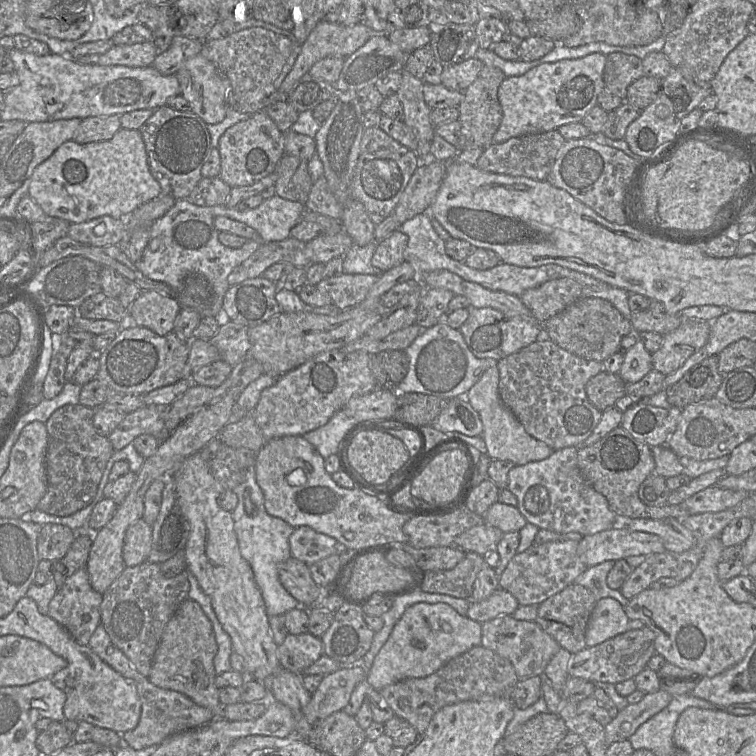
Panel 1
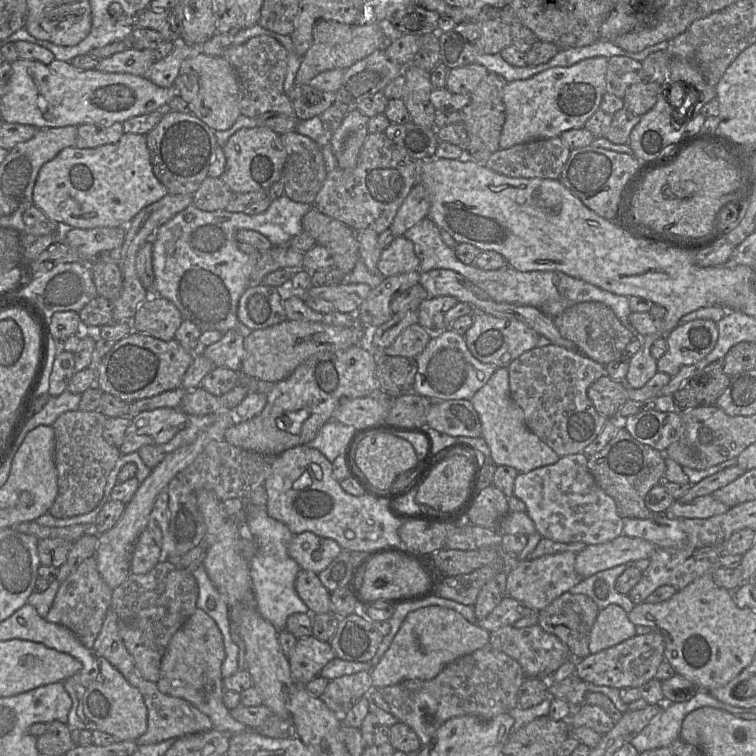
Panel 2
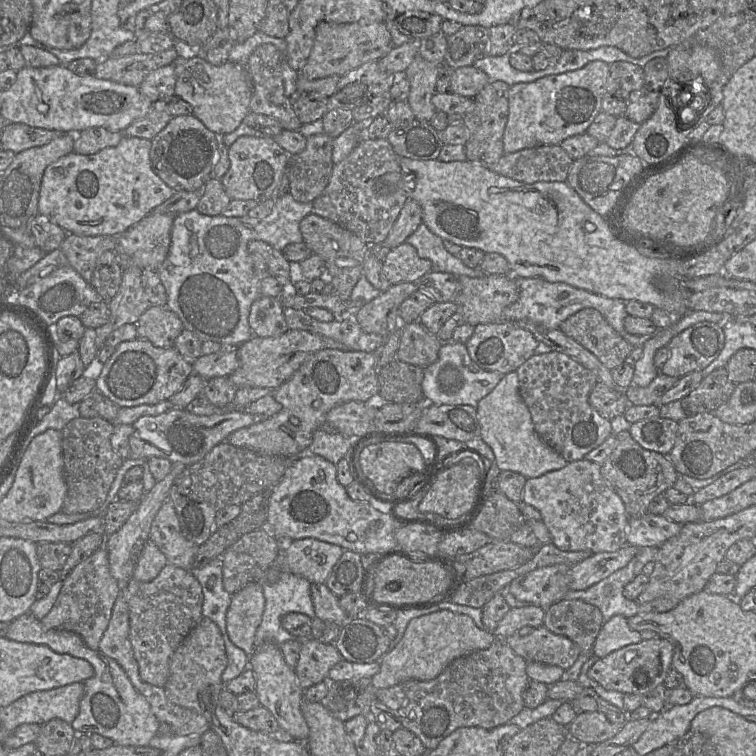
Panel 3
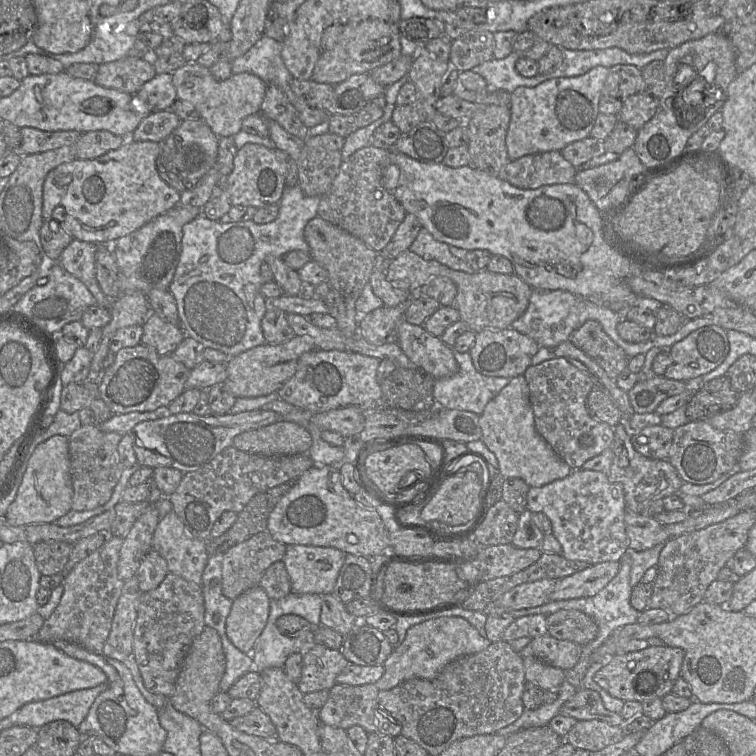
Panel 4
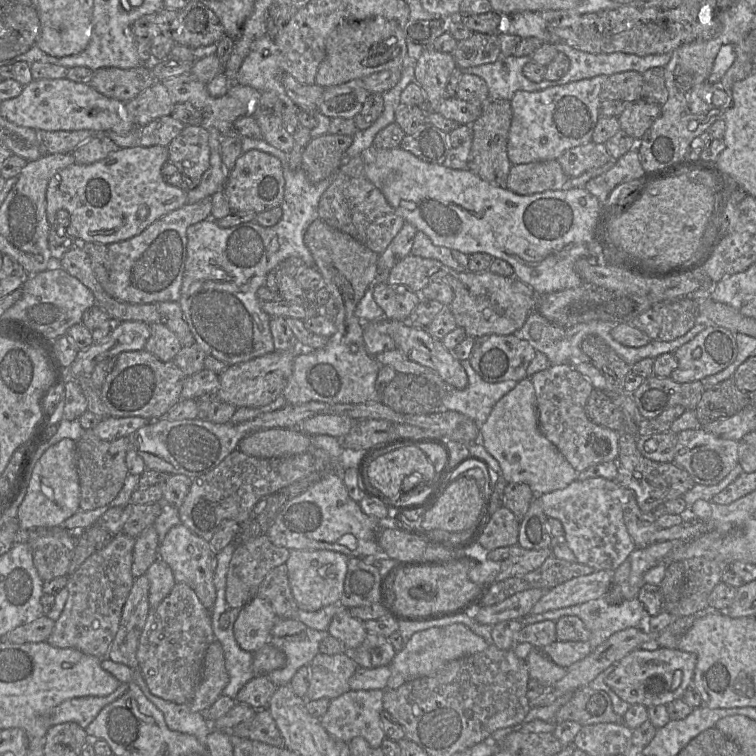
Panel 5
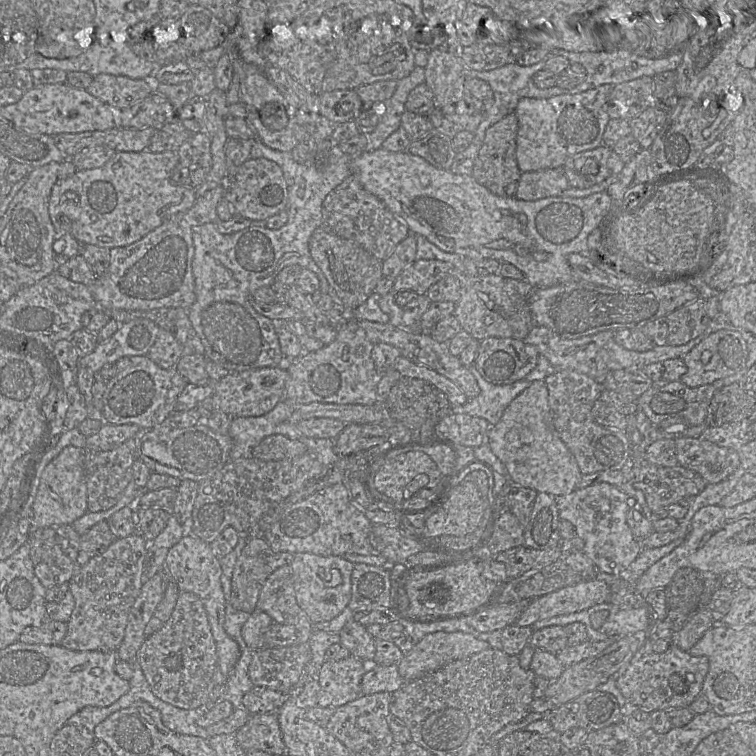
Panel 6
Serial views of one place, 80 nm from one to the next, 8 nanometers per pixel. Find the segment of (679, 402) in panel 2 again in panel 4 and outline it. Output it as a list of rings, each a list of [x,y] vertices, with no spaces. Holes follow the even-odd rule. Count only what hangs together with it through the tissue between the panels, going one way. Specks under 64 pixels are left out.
[[[727,374],[714,378],[706,382],[685,405],[687,417],[690,421],[708,421],[734,408],[740,396]]]

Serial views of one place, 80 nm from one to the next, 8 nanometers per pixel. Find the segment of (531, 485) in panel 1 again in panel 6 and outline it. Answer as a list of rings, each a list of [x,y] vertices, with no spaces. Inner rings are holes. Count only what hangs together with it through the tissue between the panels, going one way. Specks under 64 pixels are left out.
[[[600,482],[577,488],[570,494],[555,496],[555,501],[560,518],[574,526],[577,536],[584,541],[582,552],[597,569],[609,576],[624,574],[641,551],[626,521],[628,496],[617,486]]]

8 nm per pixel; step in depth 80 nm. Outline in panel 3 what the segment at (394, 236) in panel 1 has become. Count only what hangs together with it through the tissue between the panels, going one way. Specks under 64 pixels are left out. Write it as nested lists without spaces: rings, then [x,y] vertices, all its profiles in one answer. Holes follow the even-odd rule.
[[[406,241],[390,250],[382,262],[382,271],[391,285],[402,282],[417,283],[424,275],[433,271],[428,259],[420,258],[417,250]]]

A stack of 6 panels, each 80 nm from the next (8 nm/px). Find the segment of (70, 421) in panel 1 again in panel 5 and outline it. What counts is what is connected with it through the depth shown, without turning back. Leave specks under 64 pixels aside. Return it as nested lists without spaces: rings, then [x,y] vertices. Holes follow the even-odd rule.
[[[85,430],[76,442],[76,465],[80,485],[80,510],[90,511],[113,501],[121,491],[127,477],[126,453],[130,447],[129,437],[113,441],[99,439],[93,430]]]

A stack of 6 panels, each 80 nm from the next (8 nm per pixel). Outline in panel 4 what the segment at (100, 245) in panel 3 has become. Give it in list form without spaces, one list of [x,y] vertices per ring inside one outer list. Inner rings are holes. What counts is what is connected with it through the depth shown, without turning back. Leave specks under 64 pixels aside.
[[[73,239],[61,253],[59,263],[66,271],[85,284],[95,297],[97,305],[110,311],[113,299],[103,293],[96,279],[96,250],[96,244]]]

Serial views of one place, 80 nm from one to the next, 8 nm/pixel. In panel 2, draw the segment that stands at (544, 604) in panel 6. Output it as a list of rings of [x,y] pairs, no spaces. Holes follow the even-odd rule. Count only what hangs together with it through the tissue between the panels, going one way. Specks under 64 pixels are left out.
[[[622,534],[606,543],[587,545],[576,554],[575,570],[582,578],[587,578],[621,564],[650,559],[657,548],[642,538]]]

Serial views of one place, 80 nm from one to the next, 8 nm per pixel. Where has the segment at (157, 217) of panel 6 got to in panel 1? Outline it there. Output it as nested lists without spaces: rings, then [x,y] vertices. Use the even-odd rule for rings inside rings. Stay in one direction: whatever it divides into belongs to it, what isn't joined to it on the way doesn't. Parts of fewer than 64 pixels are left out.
[[[120,128],[108,141],[78,144],[74,140],[59,146],[32,176],[28,196],[47,216],[77,224],[101,216],[124,219],[139,206],[162,194],[153,178],[139,130]]]

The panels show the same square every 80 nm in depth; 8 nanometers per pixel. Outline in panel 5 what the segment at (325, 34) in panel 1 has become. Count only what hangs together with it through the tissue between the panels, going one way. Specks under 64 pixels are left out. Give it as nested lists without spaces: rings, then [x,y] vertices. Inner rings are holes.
[[[383,16],[369,17],[337,26],[326,40],[326,57],[316,74],[316,84],[324,88],[354,79],[363,79],[384,70],[402,68],[407,57],[404,26]]]

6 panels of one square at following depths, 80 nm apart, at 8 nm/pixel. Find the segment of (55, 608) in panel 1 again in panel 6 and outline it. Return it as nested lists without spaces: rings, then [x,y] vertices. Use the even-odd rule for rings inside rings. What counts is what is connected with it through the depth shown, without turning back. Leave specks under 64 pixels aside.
[[[133,534],[117,538],[104,552],[76,569],[69,581],[75,606],[60,645],[75,651],[116,650],[125,635],[128,614],[143,585],[150,541]]]

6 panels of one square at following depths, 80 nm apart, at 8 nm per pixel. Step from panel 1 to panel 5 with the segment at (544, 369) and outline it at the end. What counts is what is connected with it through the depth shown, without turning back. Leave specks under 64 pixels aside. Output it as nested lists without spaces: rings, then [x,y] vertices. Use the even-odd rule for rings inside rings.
[[[553,364],[549,368],[535,373],[531,379],[537,398],[539,428],[544,436],[555,445],[578,473],[593,465],[616,461],[618,459],[618,432],[594,423],[587,416],[586,404],[594,387],[583,374],[570,364]]]

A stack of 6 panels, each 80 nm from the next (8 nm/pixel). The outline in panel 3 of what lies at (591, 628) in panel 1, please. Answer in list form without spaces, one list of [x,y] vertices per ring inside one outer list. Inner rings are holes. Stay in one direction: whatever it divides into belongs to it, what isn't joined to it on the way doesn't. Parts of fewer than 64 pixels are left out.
[[[614,615],[604,621],[593,645],[593,655],[604,657],[624,646],[642,641],[640,632],[632,630],[628,621],[621,615]]]

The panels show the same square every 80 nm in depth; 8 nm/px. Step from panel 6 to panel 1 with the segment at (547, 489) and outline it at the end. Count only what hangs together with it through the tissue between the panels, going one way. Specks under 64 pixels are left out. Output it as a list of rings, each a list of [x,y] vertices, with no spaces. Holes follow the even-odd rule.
[[[496,366],[489,367],[470,388],[467,400],[478,412],[482,424],[482,438],[491,459],[510,460],[516,465],[548,458],[555,450],[546,443],[531,436],[515,414],[503,403],[499,394],[499,370]]]

